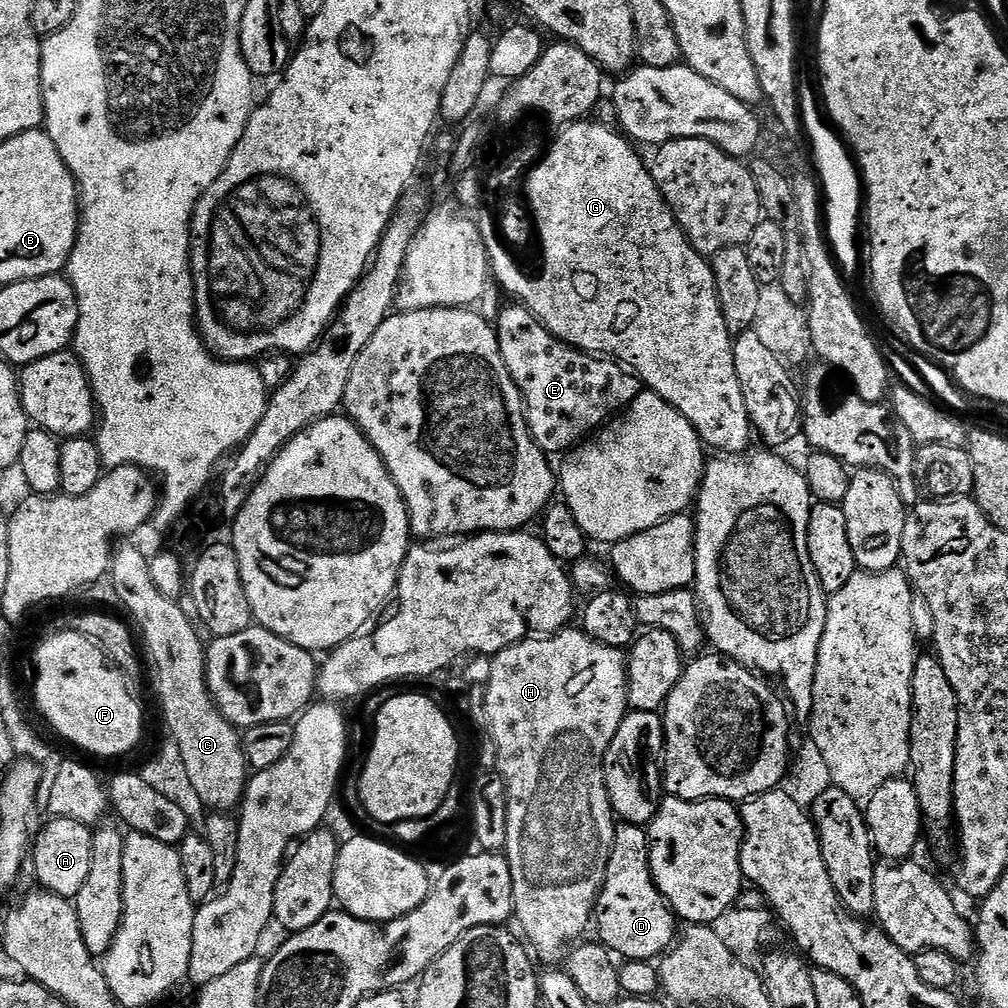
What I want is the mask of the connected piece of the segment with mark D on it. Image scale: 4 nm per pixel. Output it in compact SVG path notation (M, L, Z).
M621 823L617 827L612 857L608 863L608 879L600 892L601 901L620 900L620 905L610 909L604 916L604 925L600 928L604 935L603 943L609 949L628 956L624 958L632 962L652 962L663 957L673 947L678 936L678 917L664 899L657 881L656 884L652 881L652 864L648 861L648 836L644 832L647 831L639 824Z

